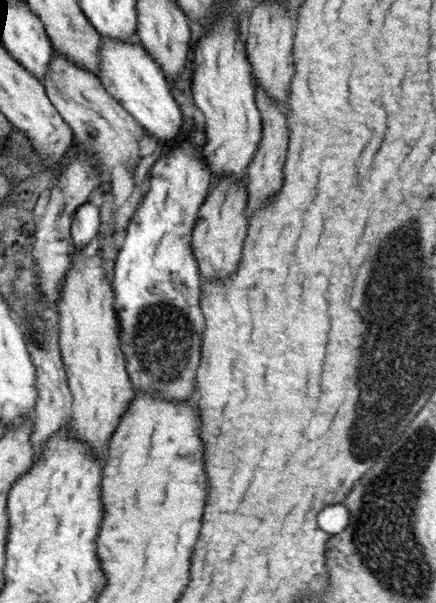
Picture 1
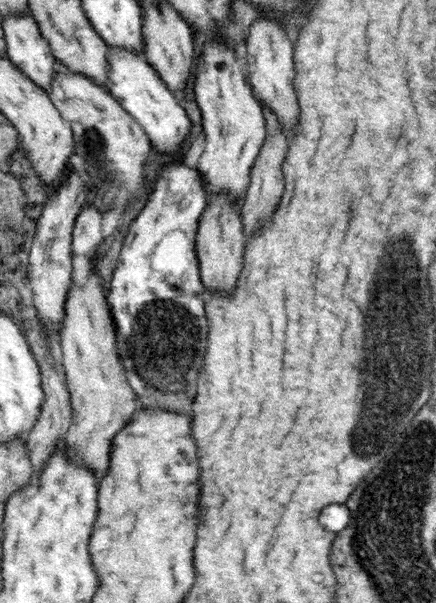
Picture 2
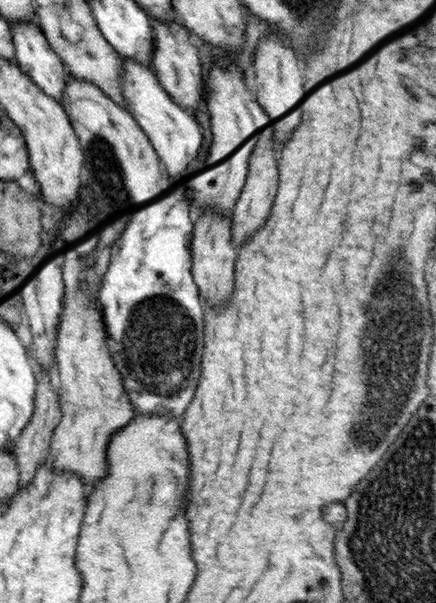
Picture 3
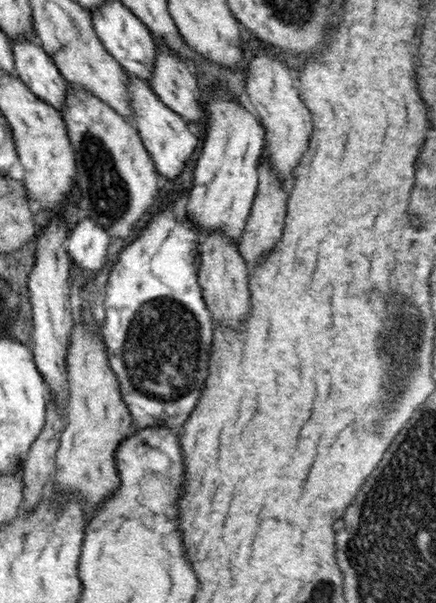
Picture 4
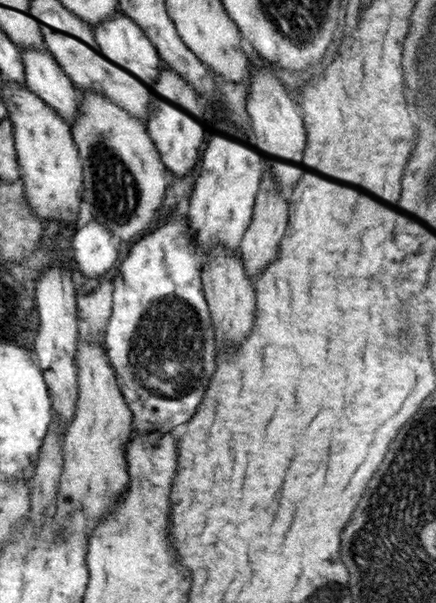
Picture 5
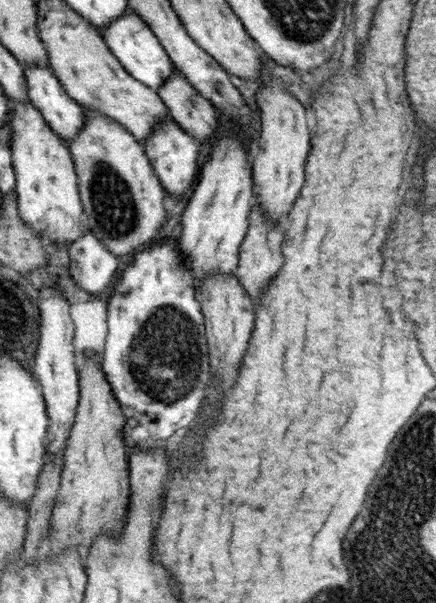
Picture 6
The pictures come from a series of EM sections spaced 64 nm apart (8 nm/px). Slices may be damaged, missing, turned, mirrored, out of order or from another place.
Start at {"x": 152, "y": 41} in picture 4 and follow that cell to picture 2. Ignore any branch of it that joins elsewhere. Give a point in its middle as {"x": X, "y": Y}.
{"x": 116, "y": 16}

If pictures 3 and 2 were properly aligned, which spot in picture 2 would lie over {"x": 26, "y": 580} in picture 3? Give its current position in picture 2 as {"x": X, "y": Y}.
{"x": 39, "y": 579}

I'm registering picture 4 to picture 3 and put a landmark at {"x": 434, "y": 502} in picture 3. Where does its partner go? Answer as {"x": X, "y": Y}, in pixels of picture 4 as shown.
{"x": 434, "y": 501}

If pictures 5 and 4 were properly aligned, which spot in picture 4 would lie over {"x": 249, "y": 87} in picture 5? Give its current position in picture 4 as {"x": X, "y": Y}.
{"x": 252, "y": 83}

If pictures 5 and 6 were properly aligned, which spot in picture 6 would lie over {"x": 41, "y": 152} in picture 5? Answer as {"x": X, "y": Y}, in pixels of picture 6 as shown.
{"x": 38, "y": 158}

